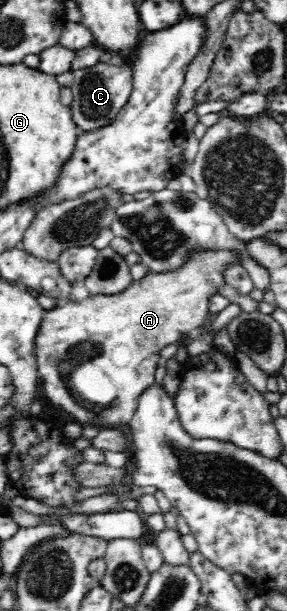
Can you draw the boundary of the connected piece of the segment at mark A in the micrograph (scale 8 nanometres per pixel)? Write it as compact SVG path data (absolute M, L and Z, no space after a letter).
M202 249L187 256L178 269L164 273L148 272L140 282L132 281L124 294L96 294L84 302L70 302L43 314L42 324L35 334L33 354L46 396L55 407L66 411L76 423L85 427L114 428L130 432L142 392L155 383L154 373L158 352L178 340L180 334L201 328L209 313L208 297L217 293L224 270L240 259L230 249Z

